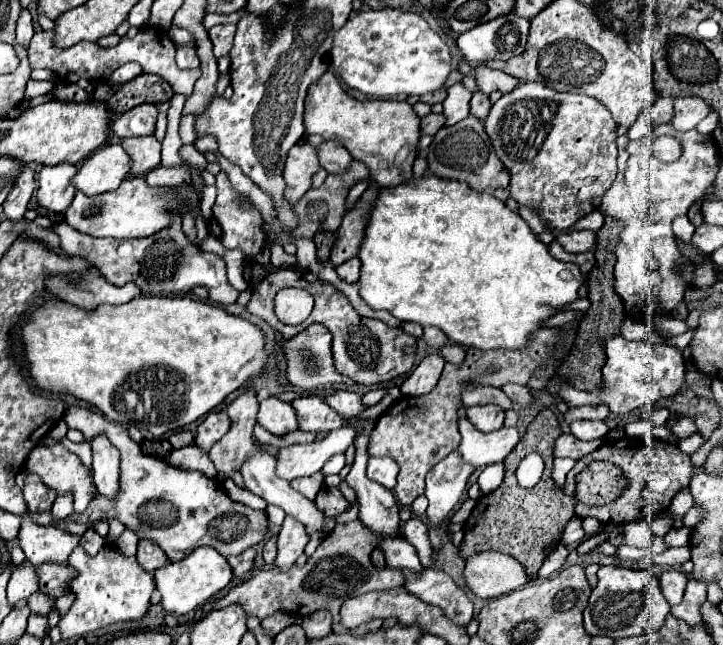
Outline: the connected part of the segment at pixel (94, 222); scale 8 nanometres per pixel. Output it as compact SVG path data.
M129 177L121 183L117 191L101 193L101 195L85 195L81 191L75 193L73 203L65 211L65 221L87 235L93 237L115 237L115 239L131 239L131 237L149 237L169 225L169 213L179 211L183 205L181 197L175 197L167 187L149 187L141 177Z

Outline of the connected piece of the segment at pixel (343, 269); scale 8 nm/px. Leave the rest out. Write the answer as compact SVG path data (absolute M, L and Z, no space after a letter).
M353 257L351 261L345 261L345 263L341 263L341 265L337 267L337 273L339 273L339 277L341 277L343 281L353 283L353 281L359 279L359 265L361 265L361 261L357 261L357 259L359 259L359 257Z

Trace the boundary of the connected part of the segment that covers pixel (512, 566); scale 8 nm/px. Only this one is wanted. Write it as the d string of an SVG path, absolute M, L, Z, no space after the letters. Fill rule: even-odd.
M483 551L465 561L463 579L467 587L481 599L495 599L525 585L529 579L523 565L511 555L499 551Z

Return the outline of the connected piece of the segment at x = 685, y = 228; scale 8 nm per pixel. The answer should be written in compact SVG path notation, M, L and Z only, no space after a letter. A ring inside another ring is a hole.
M677 217L677 219L673 221L673 233L675 233L675 237L681 239L685 245L689 245L689 249L697 251L697 247L695 247L693 241L691 241L693 231L695 231L695 227L691 225L691 221L689 221L687 217Z

